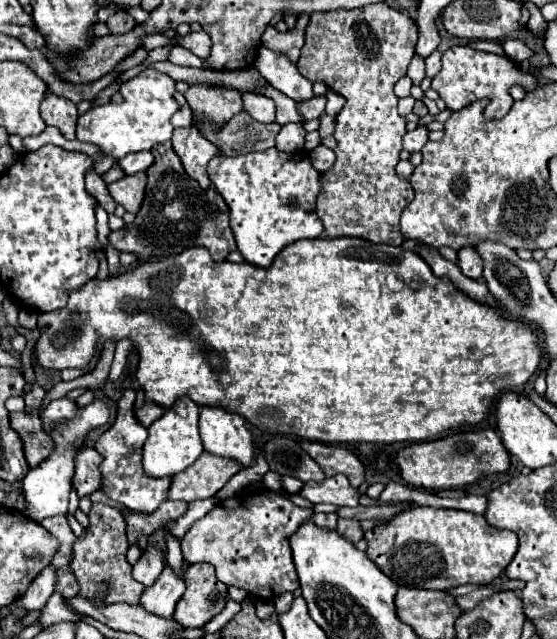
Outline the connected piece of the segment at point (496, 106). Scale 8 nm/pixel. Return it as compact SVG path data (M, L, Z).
M452 46L450 50L446 50L442 56L442 70L432 78L432 88L440 94L440 98L446 102L450 110L462 110L476 100L488 98L490 102L484 109L486 112L483 112L486 119L500 119L510 111L514 100L509 90L516 84L530 92L538 86L538 78L530 72L522 72L522 68L516 62L502 54L478 52L468 46Z

